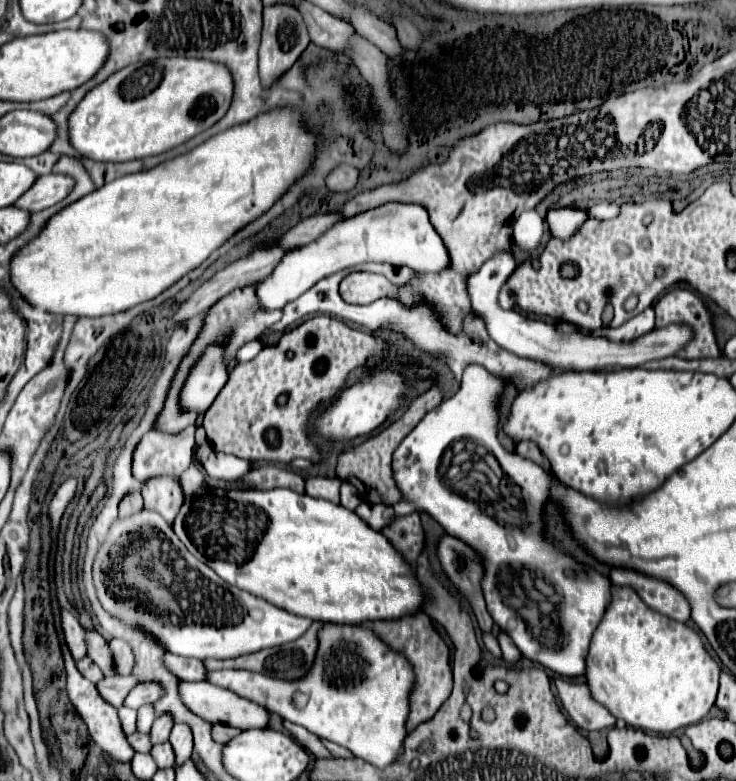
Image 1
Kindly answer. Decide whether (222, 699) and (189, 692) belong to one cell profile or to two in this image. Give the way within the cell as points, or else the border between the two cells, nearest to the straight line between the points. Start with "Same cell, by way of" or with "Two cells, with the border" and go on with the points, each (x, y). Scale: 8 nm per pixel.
Same cell, by way of (206, 694)

